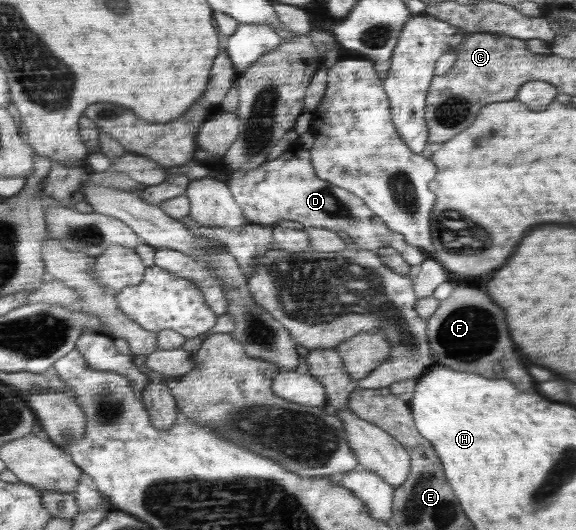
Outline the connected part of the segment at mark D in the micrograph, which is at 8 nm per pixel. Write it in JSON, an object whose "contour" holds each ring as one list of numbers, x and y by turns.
{"contour":[[297,145,286,154,268,160,252,171,232,172,226,183,248,223,272,228,280,219,298,221,304,229,310,226,336,233,345,231,358,249,377,250,383,247,396,249,410,266,416,267,426,258,419,247,406,243,402,234,392,231,357,195,320,179,311,164,309,151]]}

